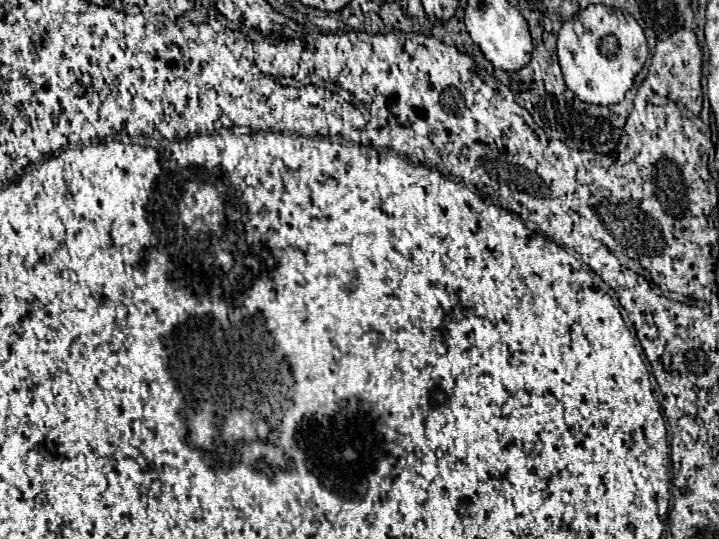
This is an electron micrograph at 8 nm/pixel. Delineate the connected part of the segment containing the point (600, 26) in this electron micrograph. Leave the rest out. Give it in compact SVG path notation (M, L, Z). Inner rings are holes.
M591 5L585 9L583 27L585 31L575 31L573 19L569 19L559 31L557 57L563 79L581 101L593 105L615 105L617 101L623 101L649 55L643 29L629 13L605 5Z

